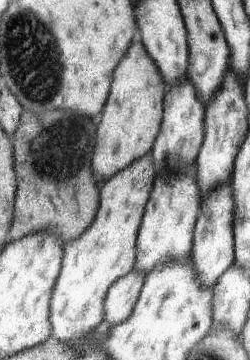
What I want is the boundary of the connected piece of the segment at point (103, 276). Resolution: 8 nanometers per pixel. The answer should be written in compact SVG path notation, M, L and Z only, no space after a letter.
M143 155L124 170L103 182L102 211L98 211L98 223L82 231L76 239L65 243L64 264L53 289L50 302L50 327L52 338L72 344L90 335L104 321L104 297L116 281L130 274L137 263L137 234L145 207L152 197L154 175L157 174L152 155Z

